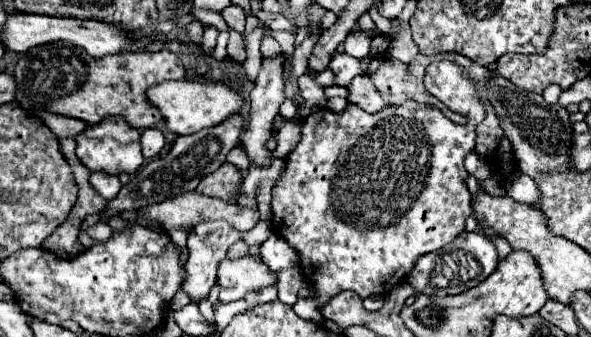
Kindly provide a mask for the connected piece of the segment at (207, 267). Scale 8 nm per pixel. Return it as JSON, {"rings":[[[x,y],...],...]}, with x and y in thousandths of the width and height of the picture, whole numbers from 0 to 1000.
{"rings":[[[377,656],[333,662],[333,668],[323,680],[323,691],[320,691],[320,703],[316,703],[316,733],[320,733],[320,774],[316,774],[316,786],[313,786],[316,828],[310,834],[310,858],[316,864],[316,875],[323,881],[323,893],[340,893],[340,887],[350,881],[354,858],[357,858],[360,840],[367,834],[367,786],[371,786],[371,769],[381,763],[384,739],[387,739],[398,715],[411,709],[411,715],[418,715],[418,721],[431,739],[431,733],[438,733],[438,727],[452,709],[452,697],[455,697],[455,668],[452,668],[452,685],[448,685],[448,668],[452,668],[452,662],[442,662],[442,691],[428,691],[428,685],[425,685],[425,691],[418,691],[418,697],[411,697],[408,685],[398,685],[398,674],[391,674],[387,662],[377,662]]]}

